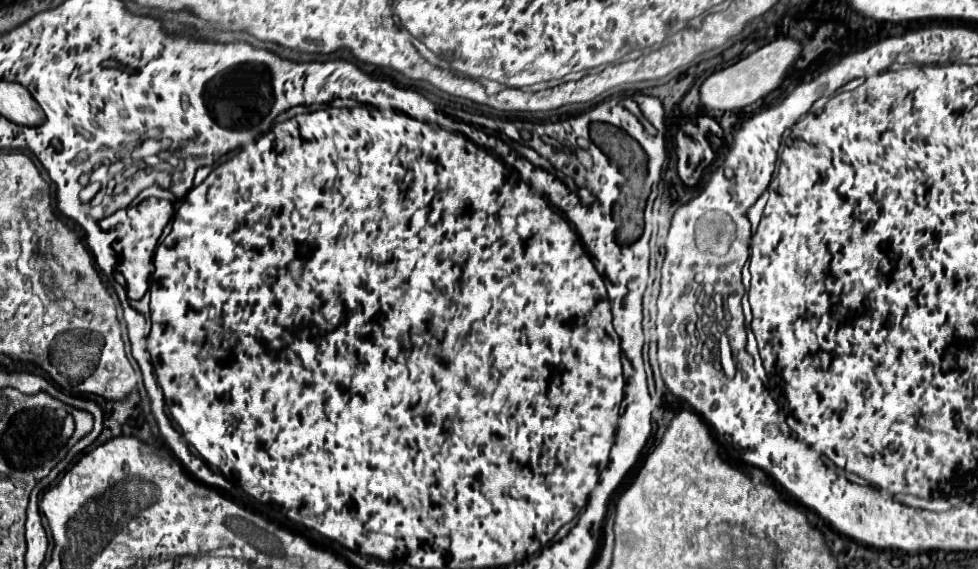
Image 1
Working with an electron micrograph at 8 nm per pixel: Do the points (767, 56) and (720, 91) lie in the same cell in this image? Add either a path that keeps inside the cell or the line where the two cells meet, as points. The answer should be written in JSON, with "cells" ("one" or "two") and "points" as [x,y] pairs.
{"cells":"one","points":[[743,79]]}

